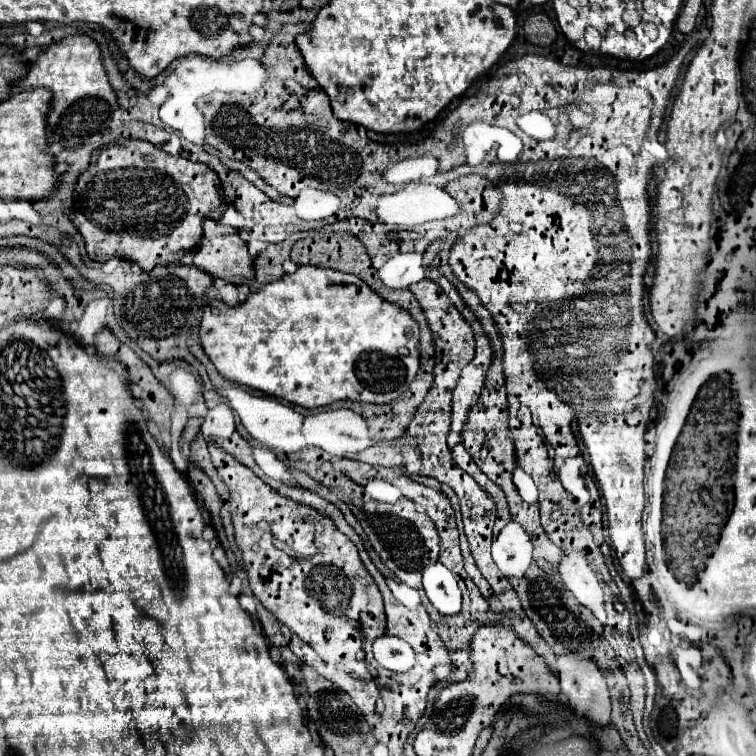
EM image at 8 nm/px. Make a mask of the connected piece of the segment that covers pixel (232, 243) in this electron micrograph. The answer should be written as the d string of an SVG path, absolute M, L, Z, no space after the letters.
M207 218L203 222L203 238L201 244L195 252L195 260L193 264L197 268L203 268L205 272L209 272L215 278L223 278L225 282L231 284L243 284L255 278L255 266L253 266L253 256L247 250L247 244L241 240L239 230L231 228L231 226L223 226L211 218Z

